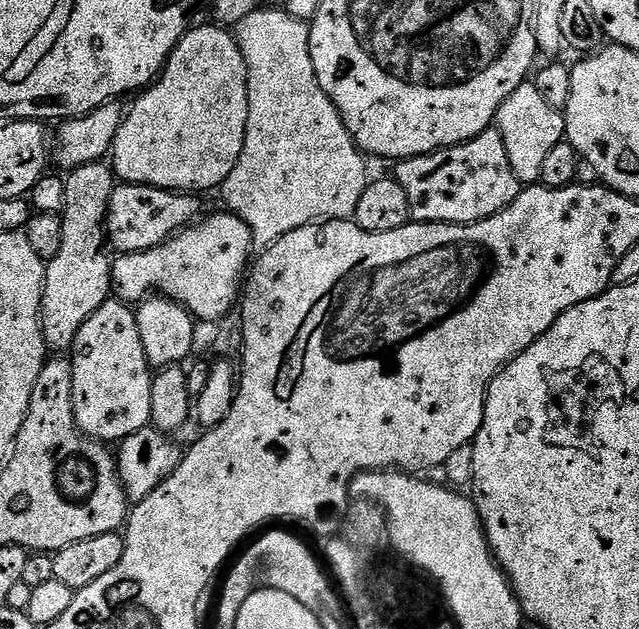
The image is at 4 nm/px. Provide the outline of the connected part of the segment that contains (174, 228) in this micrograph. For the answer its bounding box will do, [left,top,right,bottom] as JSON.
[105,184,202,254]

